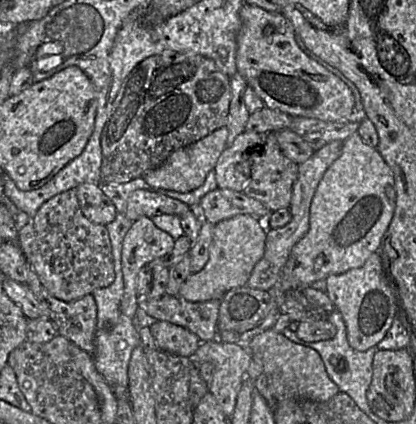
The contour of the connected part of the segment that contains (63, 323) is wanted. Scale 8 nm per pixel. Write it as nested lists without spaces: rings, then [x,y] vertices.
[[[30,265],[26,285],[41,302],[49,307],[50,319],[59,335],[93,355],[98,330],[98,309],[94,297],[90,294],[72,302],[60,300],[49,293]]]

